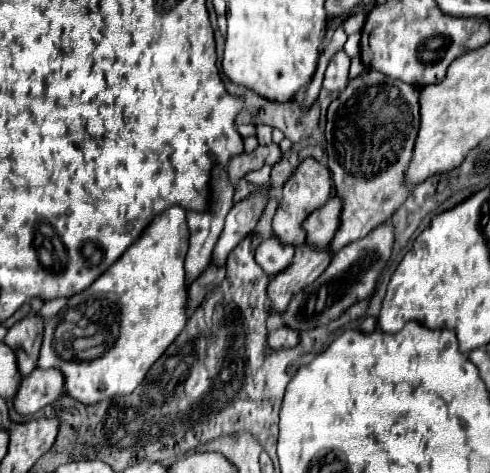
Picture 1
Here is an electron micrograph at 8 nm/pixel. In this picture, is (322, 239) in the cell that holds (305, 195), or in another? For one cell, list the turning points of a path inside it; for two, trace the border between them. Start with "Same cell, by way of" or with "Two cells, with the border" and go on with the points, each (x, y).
Two cells, with the border (306, 244), (302, 222), (314, 210), (324, 206), (334, 196)

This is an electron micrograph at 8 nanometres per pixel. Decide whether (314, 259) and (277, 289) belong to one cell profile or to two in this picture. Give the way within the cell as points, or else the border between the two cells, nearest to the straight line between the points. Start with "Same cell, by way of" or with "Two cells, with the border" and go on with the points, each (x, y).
Same cell, by way of (304, 270)

